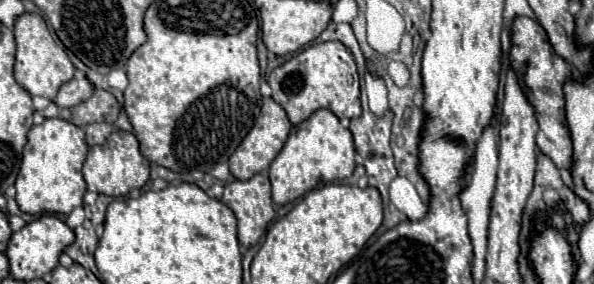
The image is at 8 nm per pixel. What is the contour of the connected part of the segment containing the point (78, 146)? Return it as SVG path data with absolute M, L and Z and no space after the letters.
M46 119L42 125L34 125L28 131L28 143L22 153L22 167L16 177L16 203L24 213L62 213L82 207L82 195L86 183L82 177L82 165L88 153L84 131L64 119Z

